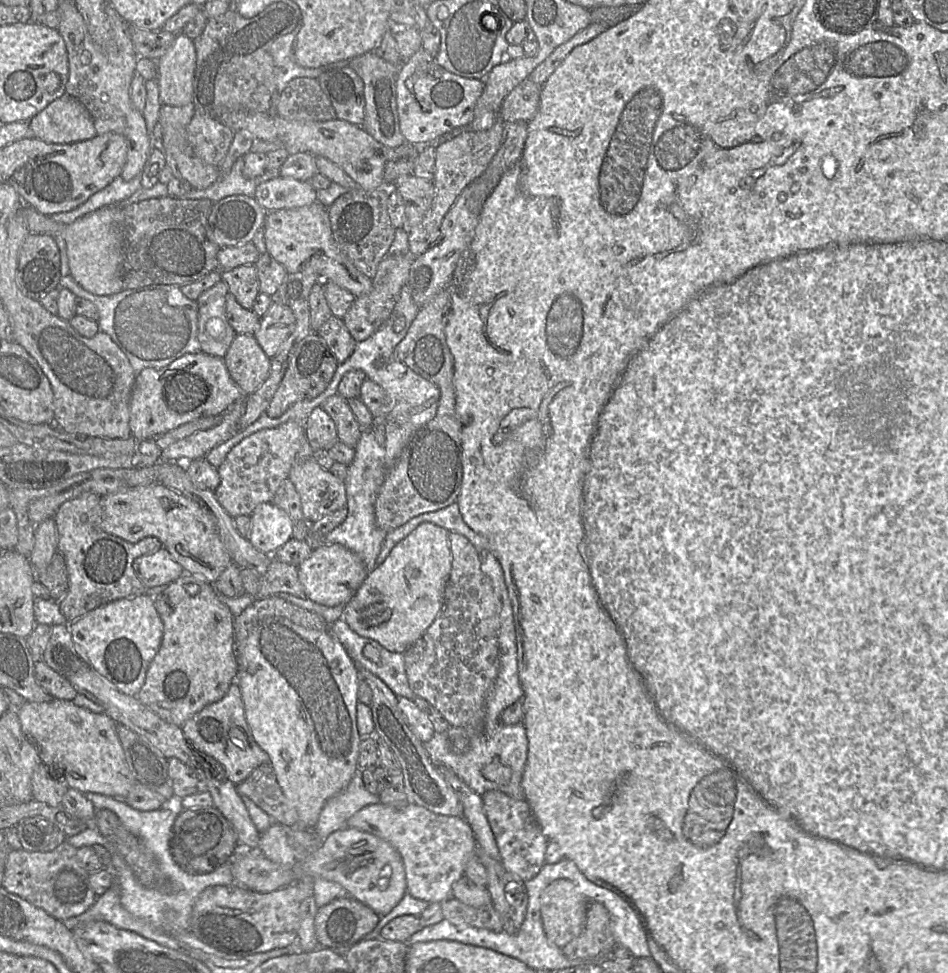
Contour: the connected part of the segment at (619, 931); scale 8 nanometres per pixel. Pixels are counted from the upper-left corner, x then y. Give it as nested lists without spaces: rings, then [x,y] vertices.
[[[587,878],[567,880],[576,884],[590,901],[599,902],[609,911],[613,921],[614,938],[617,946],[627,948],[634,957],[650,957],[644,927],[638,914],[627,901]]]

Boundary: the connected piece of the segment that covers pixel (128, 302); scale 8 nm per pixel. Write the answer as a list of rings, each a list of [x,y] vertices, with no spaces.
[[[68,270],[67,273],[68,277],[68,285],[70,288],[72,288],[76,292],[76,297],[85,298],[89,301],[91,301],[98,310],[98,325],[102,332],[107,333],[111,339],[117,344],[117,346],[123,351],[123,353],[128,358],[132,368],[134,369],[135,374],[137,375],[139,372],[141,372],[145,368],[163,368],[176,359],[182,357],[185,354],[191,354],[191,353],[198,353],[201,351],[201,346],[198,341],[198,303],[197,300],[191,300],[188,297],[186,297],[180,287],[176,285],[157,285],[157,286],[145,286],[141,288],[131,289],[131,290],[123,290],[117,294],[108,295],[108,296],[99,296],[94,295],[88,291],[86,291],[83,287],[81,287],[71,276],[70,270]]]

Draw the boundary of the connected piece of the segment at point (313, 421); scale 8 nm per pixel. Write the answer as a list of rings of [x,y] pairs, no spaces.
[[[315,407],[305,423],[306,438],[313,450],[330,450],[339,441],[333,419],[322,408]]]

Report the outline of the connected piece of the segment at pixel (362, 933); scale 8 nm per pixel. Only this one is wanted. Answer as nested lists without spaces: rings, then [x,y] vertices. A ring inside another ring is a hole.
[[[337,898],[318,908],[315,935],[319,946],[344,955],[354,944],[371,933],[380,916],[367,905],[352,898]]]

